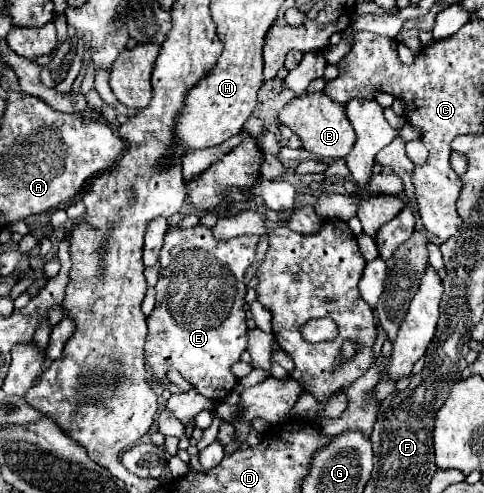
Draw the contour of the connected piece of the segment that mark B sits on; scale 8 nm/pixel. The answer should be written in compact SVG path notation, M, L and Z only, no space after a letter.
M304 93L294 97L278 111L278 121L290 127L302 141L302 147L318 157L340 159L350 153L354 147L354 129L350 129L350 121L346 117L346 105L332 101L326 93Z

